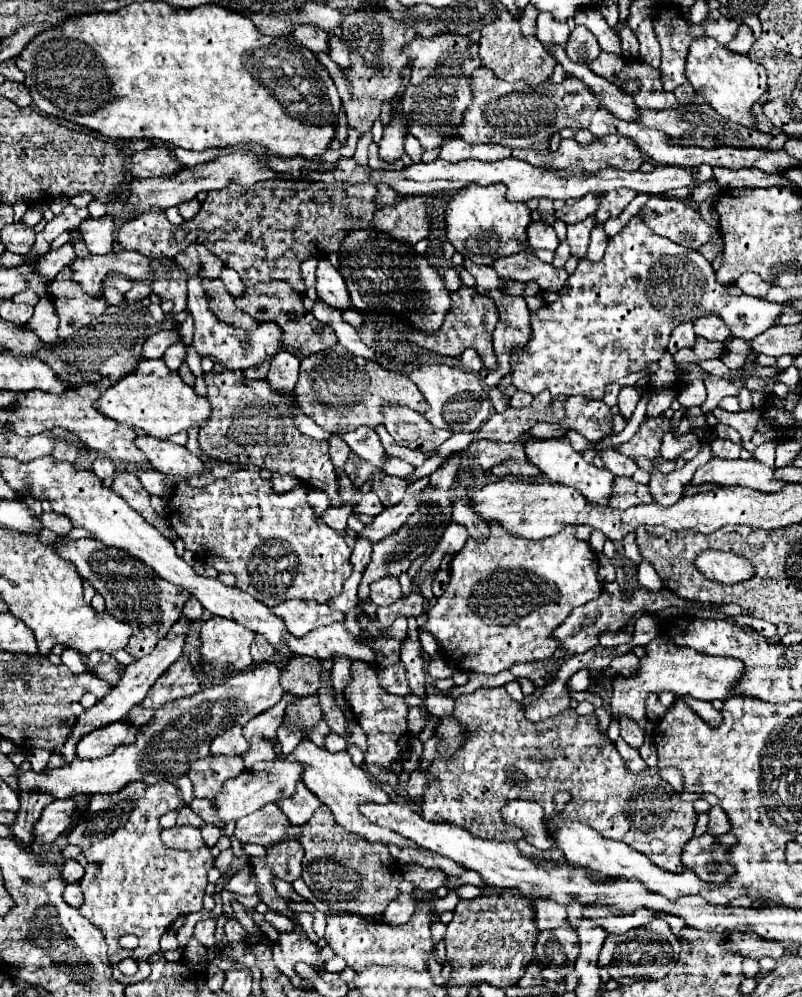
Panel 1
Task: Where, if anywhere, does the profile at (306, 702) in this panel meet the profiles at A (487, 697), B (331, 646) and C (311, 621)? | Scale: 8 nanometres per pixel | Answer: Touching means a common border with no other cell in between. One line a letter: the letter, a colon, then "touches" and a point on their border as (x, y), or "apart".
A: apart
B: apart
C: apart

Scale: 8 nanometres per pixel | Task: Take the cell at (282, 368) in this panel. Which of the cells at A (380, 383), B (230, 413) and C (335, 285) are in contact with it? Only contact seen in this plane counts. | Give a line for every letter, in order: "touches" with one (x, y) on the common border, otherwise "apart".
A: touches (298, 376)
B: touches (276, 386)
C: apart

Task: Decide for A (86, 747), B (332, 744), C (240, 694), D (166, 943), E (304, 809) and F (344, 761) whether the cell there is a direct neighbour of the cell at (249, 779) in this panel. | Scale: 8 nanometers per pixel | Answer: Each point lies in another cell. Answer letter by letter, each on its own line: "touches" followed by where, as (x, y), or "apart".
A: apart
B: apart
C: apart
D: apart
E: touches (292, 793)
F: touches (299, 763)

